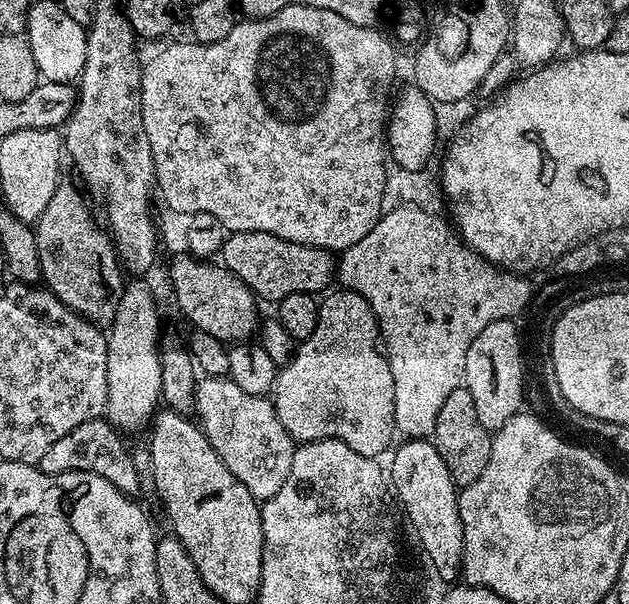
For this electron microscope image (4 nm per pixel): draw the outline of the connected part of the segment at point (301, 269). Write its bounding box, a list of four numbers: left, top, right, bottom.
[221,232,337,304]

